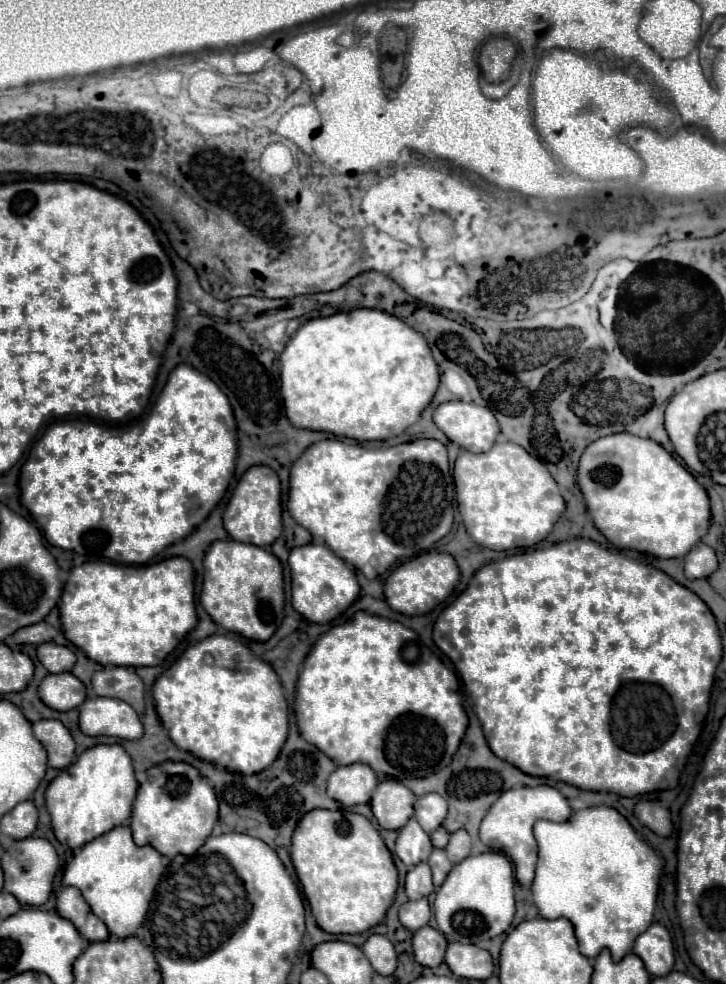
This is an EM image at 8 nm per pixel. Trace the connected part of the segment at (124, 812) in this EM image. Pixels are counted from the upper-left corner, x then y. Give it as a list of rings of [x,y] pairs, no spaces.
[[[118,744],[88,748],[72,766],[62,770],[46,788],[46,808],[60,844],[80,848],[82,844],[120,826],[132,814],[132,802],[138,790],[132,758]]]

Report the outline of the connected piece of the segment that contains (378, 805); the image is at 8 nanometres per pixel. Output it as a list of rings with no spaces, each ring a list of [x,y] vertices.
[[[384,780],[378,784],[370,806],[378,824],[386,830],[402,828],[414,812],[416,796],[398,780]]]

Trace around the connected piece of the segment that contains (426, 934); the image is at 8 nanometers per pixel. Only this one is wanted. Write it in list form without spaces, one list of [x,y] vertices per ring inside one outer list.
[[[430,926],[416,930],[414,938],[412,938],[412,950],[414,950],[416,962],[422,966],[428,966],[428,968],[440,966],[440,962],[444,960],[446,944],[448,944],[446,938]]]

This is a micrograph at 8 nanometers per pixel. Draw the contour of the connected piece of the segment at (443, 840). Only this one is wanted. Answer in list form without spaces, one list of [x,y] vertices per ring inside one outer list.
[[[436,828],[432,834],[430,834],[430,840],[432,840],[432,846],[434,848],[444,848],[448,844],[448,838],[450,834],[444,830],[444,828]]]

